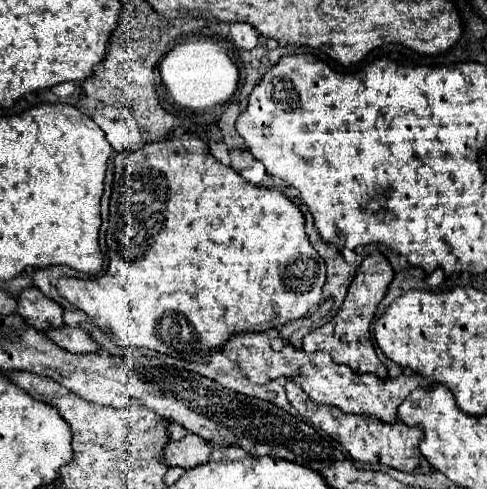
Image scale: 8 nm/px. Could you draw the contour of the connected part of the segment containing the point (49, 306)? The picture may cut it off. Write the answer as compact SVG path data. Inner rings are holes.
M28 287L18 297L18 315L38 331L46 331L48 327L62 327L64 309L42 295L38 287Z

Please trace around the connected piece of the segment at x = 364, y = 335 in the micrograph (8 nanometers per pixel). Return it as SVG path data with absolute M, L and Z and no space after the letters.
M374 253L368 255L362 265L356 269L356 275L348 287L348 295L340 307L340 311L336 313L336 317L332 321L328 321L326 325L318 327L316 331L308 333L304 337L304 345L302 349L306 353L314 353L314 351L326 351L330 353L334 363L342 363L348 365L350 369L354 369L356 373L372 373L380 379L386 379L386 367L384 363L376 357L372 339L370 339L370 323L376 315L378 303L382 301L382 297L386 295L388 285L392 283L394 271L390 267L390 263L386 261L386 257L382 253Z

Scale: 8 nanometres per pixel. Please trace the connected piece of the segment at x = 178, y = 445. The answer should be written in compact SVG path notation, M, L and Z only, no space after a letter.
M186 435L180 441L168 441L164 451L162 451L162 461L168 467L182 467L182 469L192 469L200 463L204 463L210 455L210 445L196 435Z

